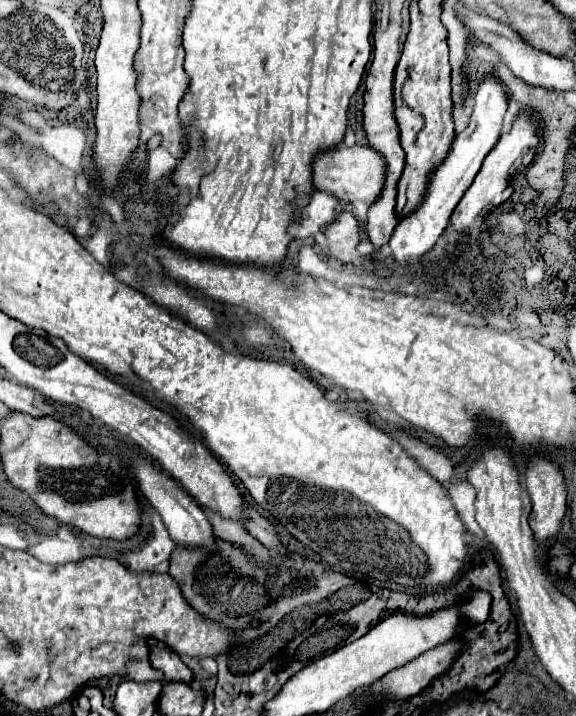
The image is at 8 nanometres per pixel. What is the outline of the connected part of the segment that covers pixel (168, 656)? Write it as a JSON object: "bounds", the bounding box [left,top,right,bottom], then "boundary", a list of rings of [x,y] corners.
{"bounds":[150,641,192,685],"boundary":[[[150,641],[150,663],[154,669],[160,669],[164,673],[166,681],[188,683],[188,685],[192,683],[192,671],[184,665],[178,653],[174,653],[168,645]]]}

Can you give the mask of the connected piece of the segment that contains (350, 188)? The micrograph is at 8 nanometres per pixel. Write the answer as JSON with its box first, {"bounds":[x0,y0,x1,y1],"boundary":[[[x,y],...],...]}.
{"bounds":[314,145,386,205],"boundary":[[[360,145],[338,147],[328,153],[320,153],[314,161],[314,187],[336,195],[344,203],[366,201],[368,205],[372,205],[374,201],[378,201],[384,183],[386,183],[386,161],[372,147],[360,147]]]}

